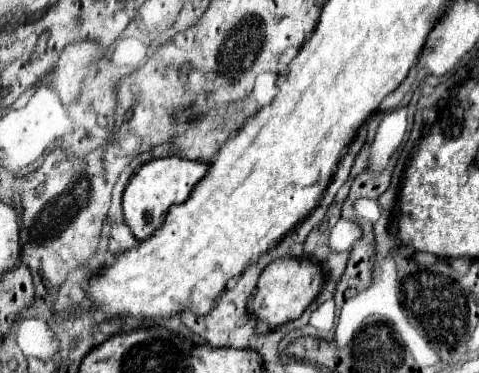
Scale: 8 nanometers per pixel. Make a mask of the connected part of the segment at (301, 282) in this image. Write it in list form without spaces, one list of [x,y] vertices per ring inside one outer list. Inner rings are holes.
[[[277,259],[259,277],[257,291],[251,297],[247,311],[255,317],[255,323],[265,323],[267,329],[277,329],[287,321],[295,321],[317,297],[323,287],[323,271],[311,259]]]

